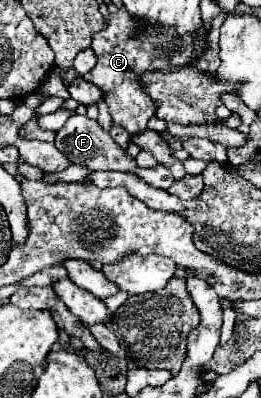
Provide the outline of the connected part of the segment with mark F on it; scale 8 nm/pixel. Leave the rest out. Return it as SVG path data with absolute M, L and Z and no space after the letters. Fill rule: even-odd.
M72 115L64 127L56 133L56 141L54 145L72 161L78 165L86 165L92 171L128 171L128 173L138 173L140 169L136 167L134 159L126 155L126 151L122 151L114 139L102 131L102 127L88 119L86 115Z

